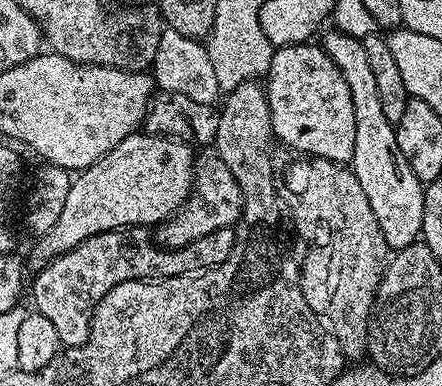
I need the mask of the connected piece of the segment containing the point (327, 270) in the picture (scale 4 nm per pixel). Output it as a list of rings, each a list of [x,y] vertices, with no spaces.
[[[322,159],[319,167],[319,170],[313,171],[311,177],[307,177],[301,188],[290,192],[287,197],[293,223],[297,226],[302,241],[309,243],[305,260],[301,263],[301,271],[298,270],[297,273],[298,287],[307,305],[310,305],[313,311],[323,313],[324,318],[331,324],[333,336],[339,341],[346,360],[357,361],[364,353],[365,342],[369,339],[377,290],[391,258],[391,248],[385,239],[379,237],[379,221],[375,221],[371,201],[367,201],[367,193],[363,193],[363,185],[359,185],[359,177],[355,177],[352,166]]]

